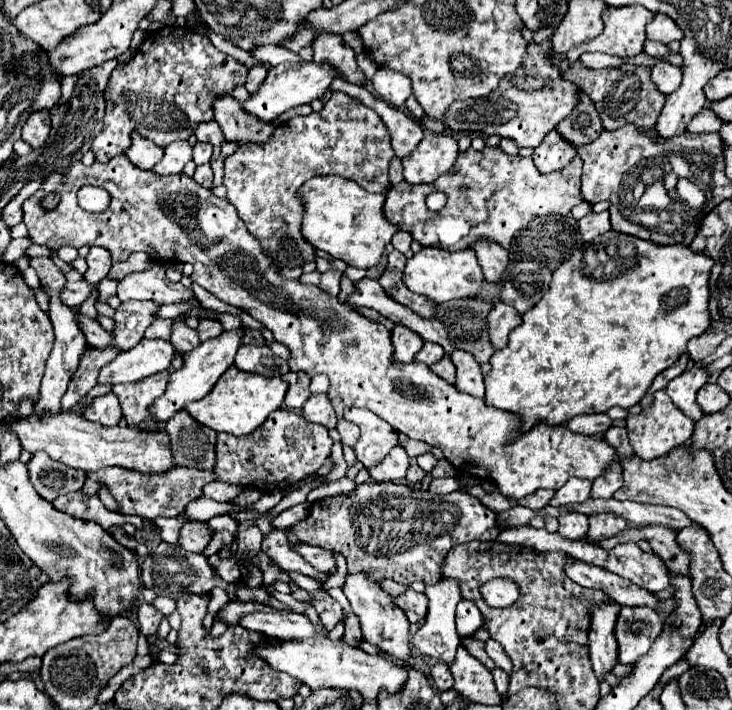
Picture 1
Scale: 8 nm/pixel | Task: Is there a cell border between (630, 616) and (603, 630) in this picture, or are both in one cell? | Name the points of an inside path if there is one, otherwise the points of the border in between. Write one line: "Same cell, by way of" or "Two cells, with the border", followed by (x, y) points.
Two cells, with the border (618, 662), (619, 644), (617, 643), (614, 628), (616, 627), (616, 622), (621, 610), (621, 606)

